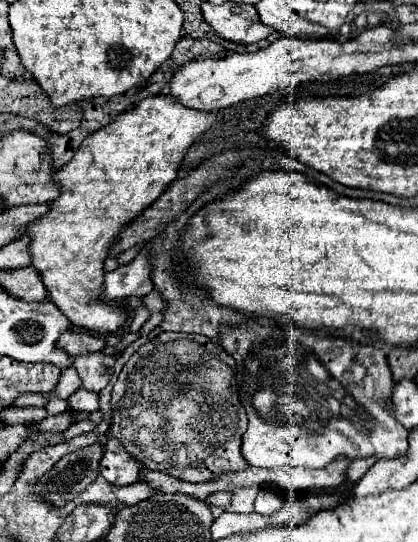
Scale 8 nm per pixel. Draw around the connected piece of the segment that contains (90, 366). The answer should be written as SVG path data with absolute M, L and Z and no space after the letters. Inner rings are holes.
M102 351L78 355L74 367L84 381L84 389L100 393L114 373L114 361L114 355L104 355Z

